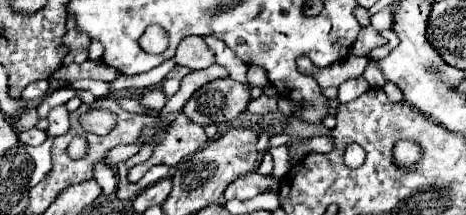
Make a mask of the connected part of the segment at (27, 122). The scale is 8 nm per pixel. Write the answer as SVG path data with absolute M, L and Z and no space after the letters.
M35 108L25 110L25 112L23 112L23 118L17 122L17 132L27 130L27 128L33 128L33 126L37 124L37 120L39 120L39 116L37 116L37 110L35 110Z

